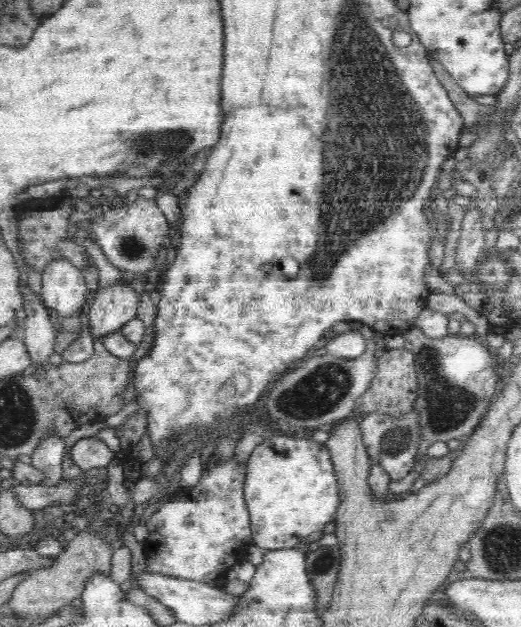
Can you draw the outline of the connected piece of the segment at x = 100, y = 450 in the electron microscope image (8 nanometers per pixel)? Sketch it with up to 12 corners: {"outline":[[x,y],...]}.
{"outline":[[96,436],[77,440],[69,455],[84,472],[106,467],[115,452]]}

